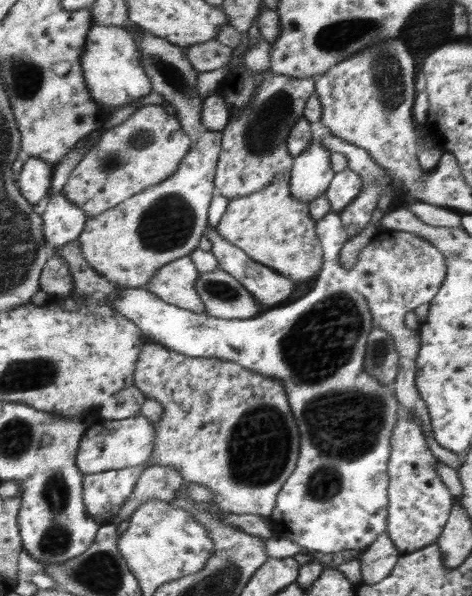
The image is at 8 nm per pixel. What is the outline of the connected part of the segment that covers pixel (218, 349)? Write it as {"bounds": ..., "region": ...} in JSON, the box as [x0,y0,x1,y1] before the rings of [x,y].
{"bounds":[108,167,400,559],"region":[[[348,167],[334,174],[325,190],[329,213],[315,222],[316,235],[323,249],[323,268],[317,274],[314,288],[289,305],[269,308],[252,318],[216,318],[171,306],[146,288],[126,288],[108,299],[112,310],[135,323],[149,342],[157,342],[186,356],[237,362],[246,370],[281,380],[299,430],[300,450],[297,465],[278,492],[276,508],[268,519],[276,535],[286,537],[302,548],[324,554],[360,550],[358,559],[387,527],[389,442],[400,410],[391,391],[391,384],[398,374],[399,359],[393,338],[385,330],[373,326],[370,308],[355,289],[352,272],[340,263],[340,252],[349,243],[339,212],[362,189],[361,177]]]}

